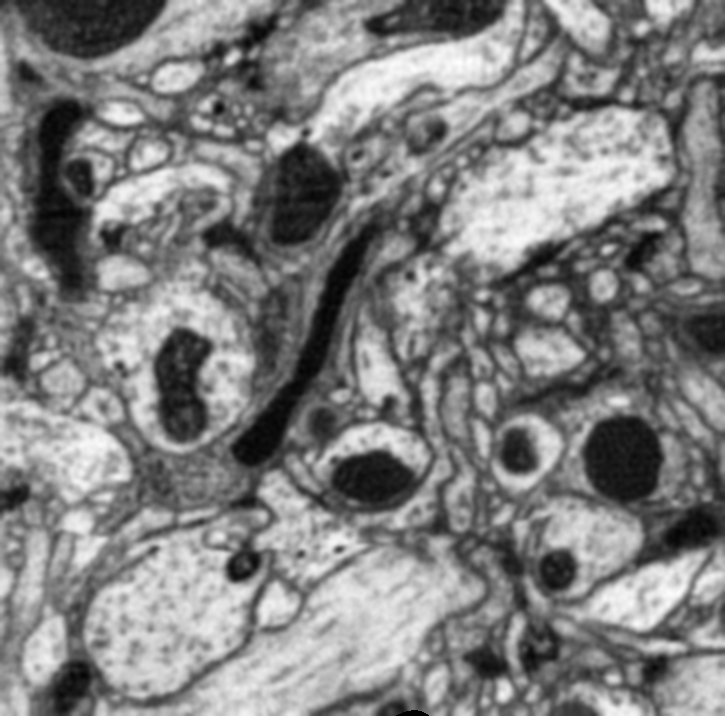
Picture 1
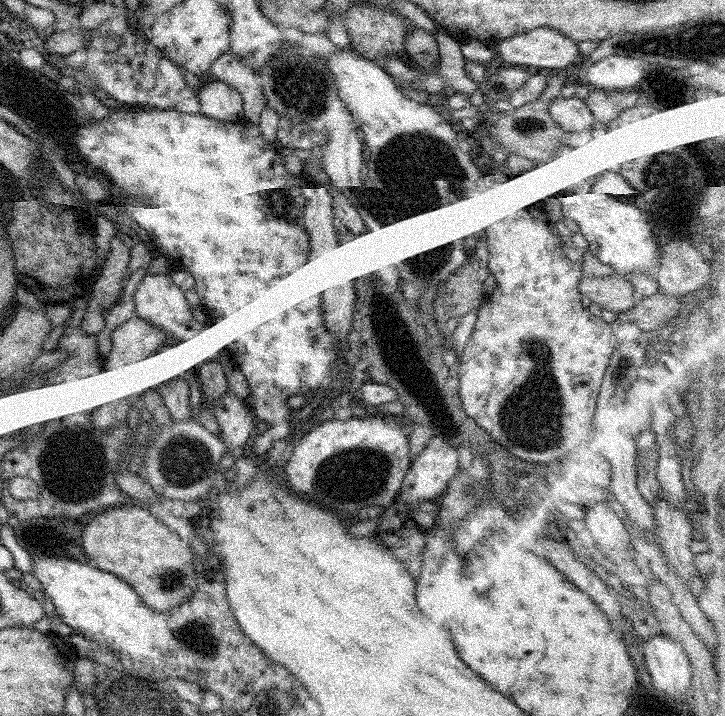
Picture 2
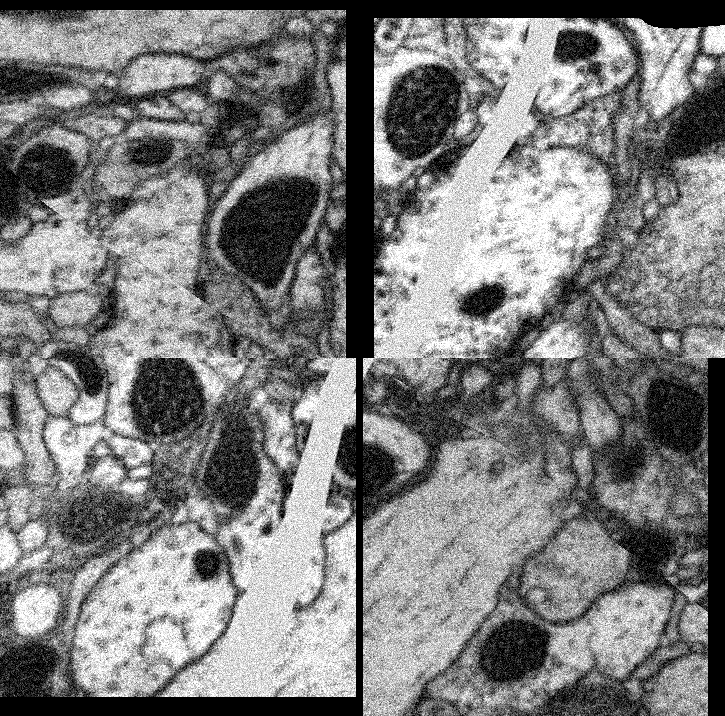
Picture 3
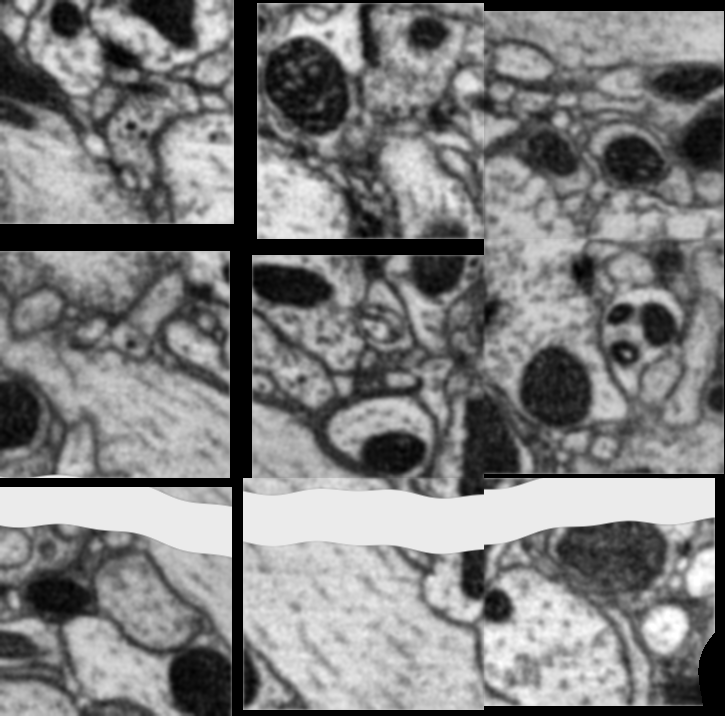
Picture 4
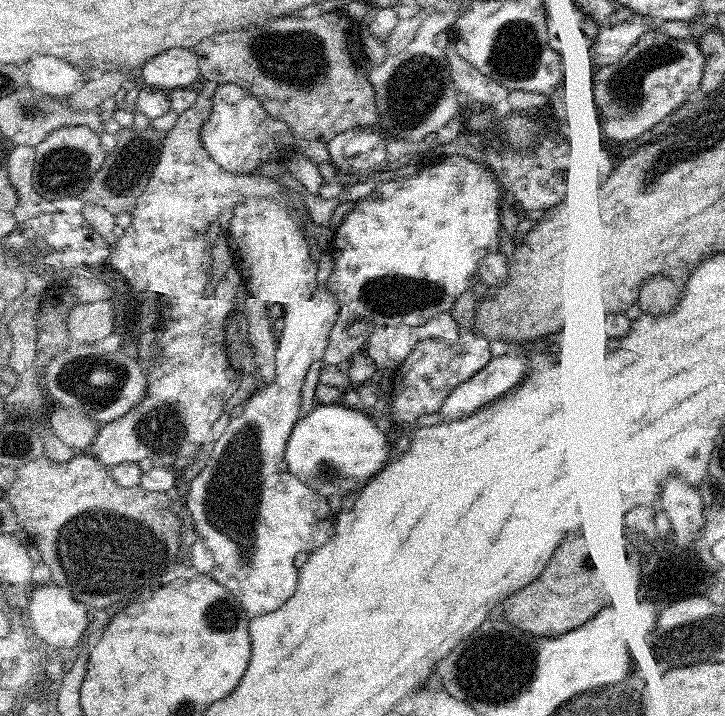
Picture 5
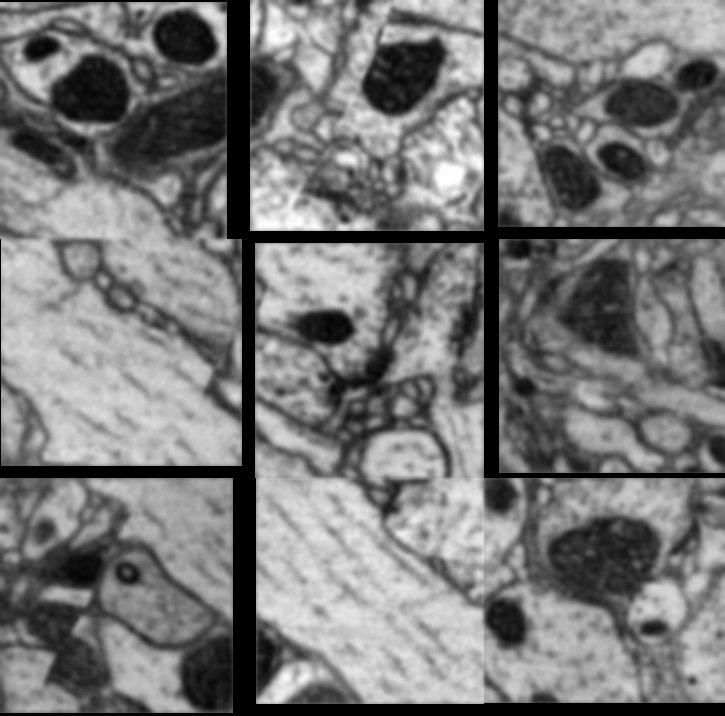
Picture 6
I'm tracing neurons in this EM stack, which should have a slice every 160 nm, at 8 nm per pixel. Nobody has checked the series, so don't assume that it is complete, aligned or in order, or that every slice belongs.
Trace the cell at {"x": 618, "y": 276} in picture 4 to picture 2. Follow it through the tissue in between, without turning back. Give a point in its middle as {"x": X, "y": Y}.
{"x": 614, "y": 294}

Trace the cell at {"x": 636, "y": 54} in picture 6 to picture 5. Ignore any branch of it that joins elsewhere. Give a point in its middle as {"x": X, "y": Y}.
{"x": 51, "y": 76}

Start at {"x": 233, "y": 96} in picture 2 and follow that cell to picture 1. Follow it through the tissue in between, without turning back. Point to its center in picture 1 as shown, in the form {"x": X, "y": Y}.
{"x": 516, "y": 125}

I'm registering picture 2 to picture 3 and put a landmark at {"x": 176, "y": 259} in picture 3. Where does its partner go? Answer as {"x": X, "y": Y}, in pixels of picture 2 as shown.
{"x": 502, "y": 265}

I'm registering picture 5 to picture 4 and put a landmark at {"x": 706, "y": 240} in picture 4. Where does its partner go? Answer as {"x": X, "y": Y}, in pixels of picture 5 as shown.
{"x": 24, "y": 287}

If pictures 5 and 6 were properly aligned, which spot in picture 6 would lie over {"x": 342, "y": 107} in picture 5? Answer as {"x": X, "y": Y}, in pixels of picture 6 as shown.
{"x": 361, "y": 118}

